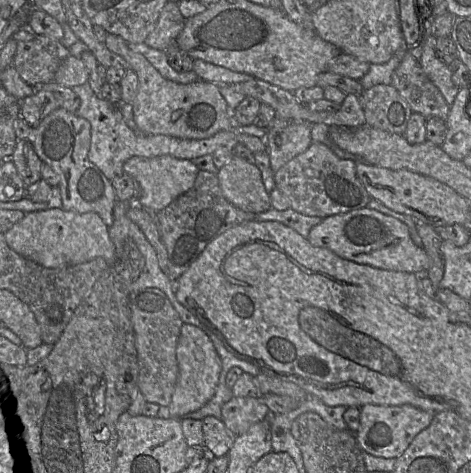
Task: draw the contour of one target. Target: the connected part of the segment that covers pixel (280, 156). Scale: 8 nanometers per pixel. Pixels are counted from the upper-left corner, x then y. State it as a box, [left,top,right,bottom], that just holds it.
[266,120,314,173]

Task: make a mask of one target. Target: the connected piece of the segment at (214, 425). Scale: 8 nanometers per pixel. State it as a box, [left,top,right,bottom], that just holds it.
[202,417,235,457]

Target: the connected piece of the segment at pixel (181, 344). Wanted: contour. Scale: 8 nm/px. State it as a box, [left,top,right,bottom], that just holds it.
[169,323,221,420]

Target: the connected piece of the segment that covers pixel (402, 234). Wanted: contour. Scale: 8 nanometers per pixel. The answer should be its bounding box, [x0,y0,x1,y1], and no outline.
[307,207,430,274]

